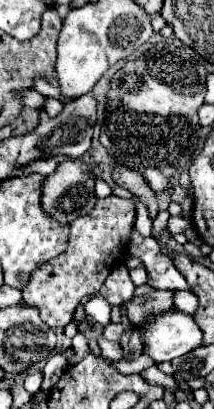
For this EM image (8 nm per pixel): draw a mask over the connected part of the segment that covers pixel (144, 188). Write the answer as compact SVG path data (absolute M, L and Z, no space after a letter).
M118 165L114 171L114 179L128 191L132 191L142 203L146 203L146 207L150 209L150 217L158 215L158 205L156 205L156 197L154 191L150 189L150 185L144 181L144 177L140 175L140 171L130 169L128 165Z

